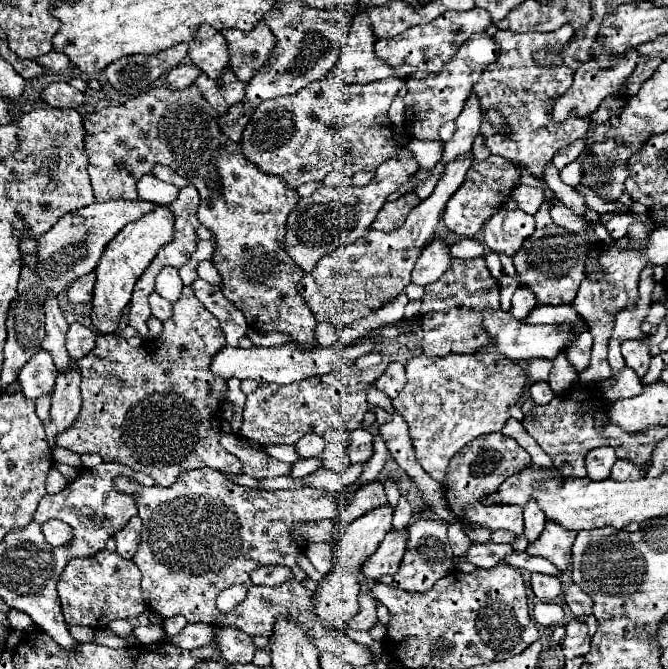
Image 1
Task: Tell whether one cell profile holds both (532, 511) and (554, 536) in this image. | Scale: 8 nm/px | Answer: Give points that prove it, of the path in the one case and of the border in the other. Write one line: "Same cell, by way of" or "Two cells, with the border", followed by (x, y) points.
Two cells, with the border (528, 544), (533, 544), (537, 542), (537, 539), (539, 539), (541, 533), (545, 530), (546, 520)

